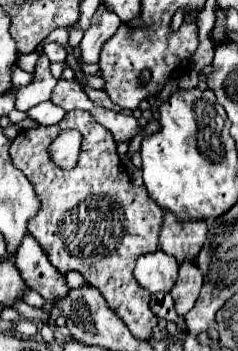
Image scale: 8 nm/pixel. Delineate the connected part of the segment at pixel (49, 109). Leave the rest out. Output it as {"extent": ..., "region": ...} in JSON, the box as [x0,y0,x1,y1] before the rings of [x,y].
{"extent":[27,102,65,126],"region":[[[43,102],[41,106],[33,106],[29,112],[27,112],[33,120],[37,120],[41,126],[45,124],[55,124],[59,122],[63,116],[65,116],[65,110],[55,106],[53,102]]]}

